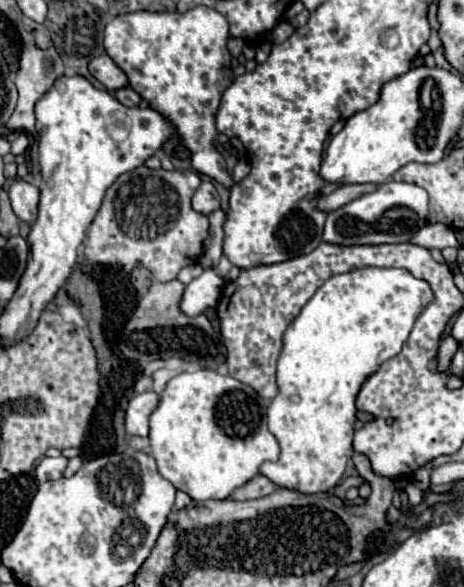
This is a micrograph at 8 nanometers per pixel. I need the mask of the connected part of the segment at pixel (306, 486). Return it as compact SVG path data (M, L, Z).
M375 266L335 274L313 294L283 334L283 348L277 360L279 392L267 408L267 426L281 446L281 456L277 462L265 462L259 468L259 474L269 478L277 488L289 488L303 494L329 492L337 486L353 450L353 424L357 420L355 400L359 388L383 362L401 352L417 316L431 300L433 292L425 280L411 276L405 268Z

